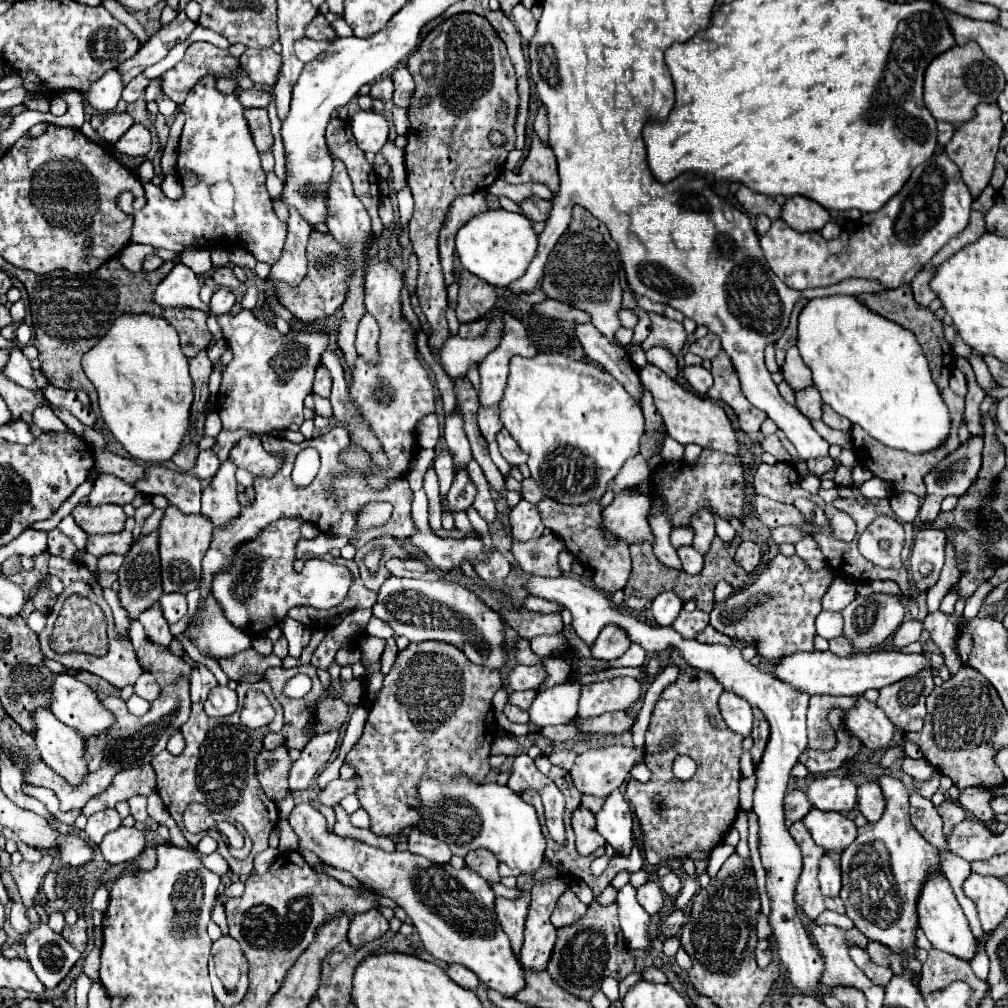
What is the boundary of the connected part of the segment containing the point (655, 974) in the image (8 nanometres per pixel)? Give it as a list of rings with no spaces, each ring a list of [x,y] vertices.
[[[657,967],[643,969],[643,979],[651,981],[651,983],[667,983],[667,975],[661,969],[657,969]]]

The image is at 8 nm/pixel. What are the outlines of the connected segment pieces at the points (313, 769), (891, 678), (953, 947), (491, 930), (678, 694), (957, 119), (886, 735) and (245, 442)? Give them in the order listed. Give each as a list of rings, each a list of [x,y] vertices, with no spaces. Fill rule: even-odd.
[[[331,729],[323,735],[313,737],[307,747],[301,751],[301,757],[291,765],[289,775],[289,787],[291,791],[307,789],[313,777],[327,765],[331,753],[335,751],[339,739],[339,729]]]
[[[831,651],[793,653],[775,665],[775,677],[789,683],[809,695],[863,695],[867,689],[881,689],[895,681],[917,675],[919,671],[931,669],[923,653],[901,653],[901,651],[871,651],[855,653],[855,657],[837,657]]]
[[[935,875],[925,883],[921,897],[919,897],[919,909],[917,911],[919,911],[919,927],[923,929],[923,933],[933,943],[935,949],[957,955],[959,959],[965,959],[969,963],[973,961],[973,957],[977,955],[977,949],[979,949],[979,941],[971,933],[969,921],[967,921],[963,909],[959,907],[949,881],[943,875]]]
[[[299,803],[299,807],[293,809],[293,813],[289,817],[289,825],[293,827],[293,831],[301,839],[299,849],[309,849],[309,851],[317,853],[317,857],[323,863],[327,863],[329,867],[349,871],[371,893],[389,897],[401,909],[405,909],[405,913],[413,919],[413,925],[419,931],[425,949],[435,959],[441,959],[445,963],[461,963],[461,965],[465,965],[467,969],[471,969],[481,979],[481,983],[485,987],[489,987],[493,991],[499,991],[503,997],[515,997],[525,987],[523,967],[521,967],[519,959],[513,955],[511,943],[509,943],[509,939],[507,939],[505,931],[501,929],[499,919],[495,915],[495,893],[489,887],[489,883],[483,881],[477,873],[469,871],[467,867],[453,869],[451,865],[431,863],[425,857],[411,855],[409,851],[405,851],[405,853],[391,851],[389,853],[389,851],[371,847],[371,845],[367,845],[363,841],[357,841],[357,839],[343,839],[343,837],[327,831],[325,817],[313,805],[309,805],[309,803]]]
[[[677,651],[669,655],[669,665],[679,667],[679,677],[661,693],[645,739],[645,763],[651,769],[651,779],[647,783],[631,779],[625,791],[641,823],[643,853],[649,865],[685,859],[687,853],[695,849],[715,849],[733,827],[739,813],[739,759],[743,753],[743,737],[735,735],[719,715],[717,699],[723,693],[723,687],[719,687],[711,675],[689,667]],[[707,713],[713,713],[717,727],[709,725]],[[671,731],[679,735],[679,743],[663,749],[663,745],[669,743]],[[677,755],[689,755],[697,763],[697,773],[687,781],[679,781],[673,775],[673,761]],[[653,797],[659,797],[659,803],[653,803]]]
[[[977,43],[955,45],[949,47],[943,55],[935,57],[933,63],[927,67],[925,75],[925,105],[929,107],[931,115],[939,121],[949,123],[963,123],[973,119],[975,107],[979,103],[995,103],[999,93],[1005,87],[1003,71],[991,61]]]
[[[857,697],[857,707],[847,711],[845,725],[869,749],[887,747],[895,735],[895,725],[875,703],[869,703],[865,697]]]
[[[243,437],[231,451],[231,461],[249,471],[253,477],[271,477],[285,463],[285,457],[279,453],[269,453],[263,449],[257,437]]]

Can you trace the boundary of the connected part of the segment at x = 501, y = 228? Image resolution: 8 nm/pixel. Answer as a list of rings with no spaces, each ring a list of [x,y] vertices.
[[[487,209],[487,211],[483,211],[483,215],[477,215],[465,227],[459,229],[455,241],[457,241],[457,255],[459,255],[461,265],[471,275],[475,275],[475,277],[499,287],[499,289],[503,289],[509,283],[513,283],[515,279],[519,279],[527,271],[527,265],[531,263],[531,259],[535,257],[535,251],[537,251],[537,233],[533,231],[533,223],[525,215],[509,213],[505,209]]]

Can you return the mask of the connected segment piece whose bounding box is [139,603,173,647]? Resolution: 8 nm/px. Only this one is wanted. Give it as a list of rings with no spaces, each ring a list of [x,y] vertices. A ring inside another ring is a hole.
[[[159,603],[155,607],[149,607],[147,611],[143,611],[143,615],[139,615],[139,621],[143,623],[145,633],[153,643],[159,643],[165,647],[171,643],[173,635],[169,631],[169,623],[163,619],[163,611],[161,611]]]

